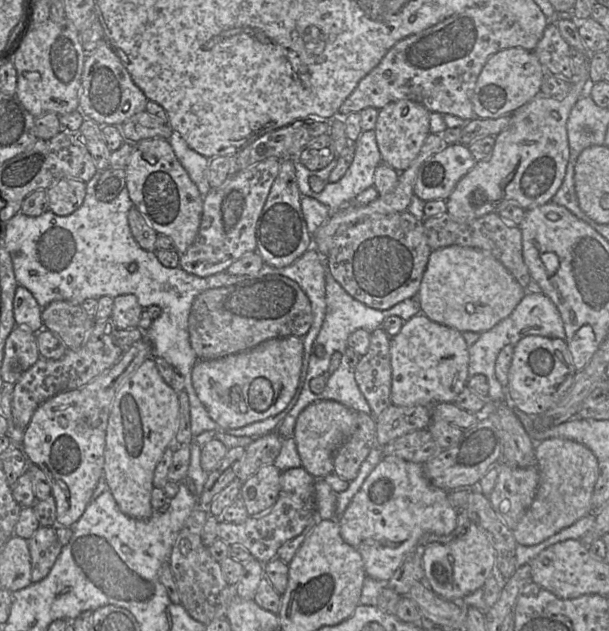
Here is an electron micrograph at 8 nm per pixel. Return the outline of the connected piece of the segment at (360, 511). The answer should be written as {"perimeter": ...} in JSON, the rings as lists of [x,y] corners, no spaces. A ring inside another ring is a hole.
{"perimeter":[[[383,457],[337,519],[343,540],[362,556],[366,575],[387,583],[408,553],[425,533],[448,535],[457,526],[457,514],[448,500],[448,491],[434,486],[424,474],[423,464],[398,457]]]}

